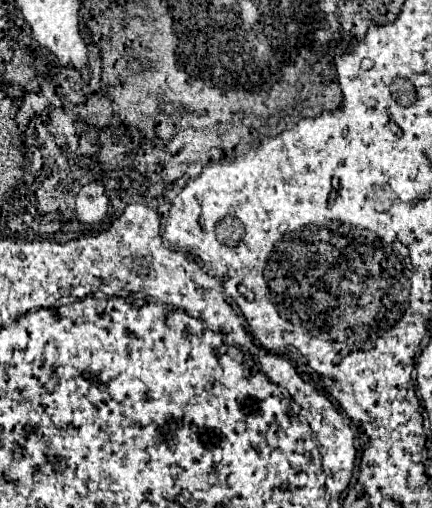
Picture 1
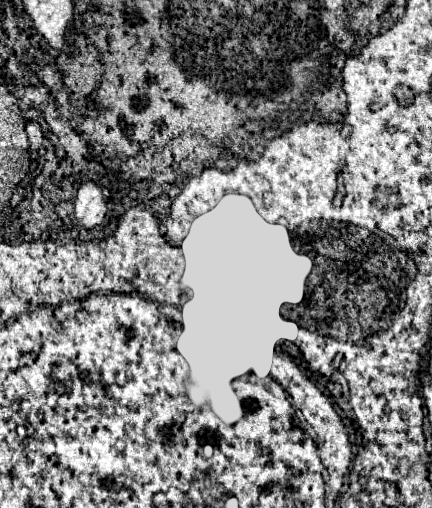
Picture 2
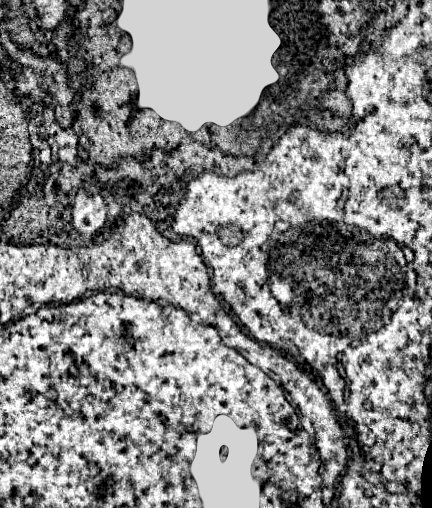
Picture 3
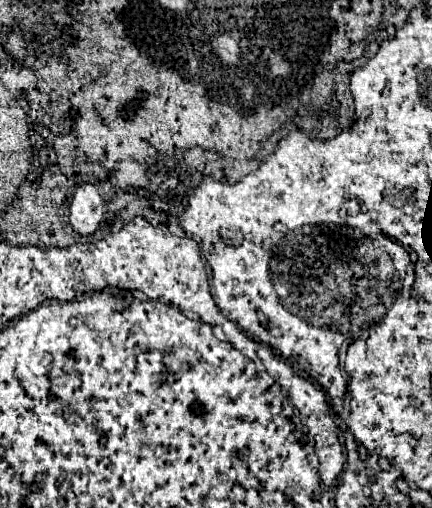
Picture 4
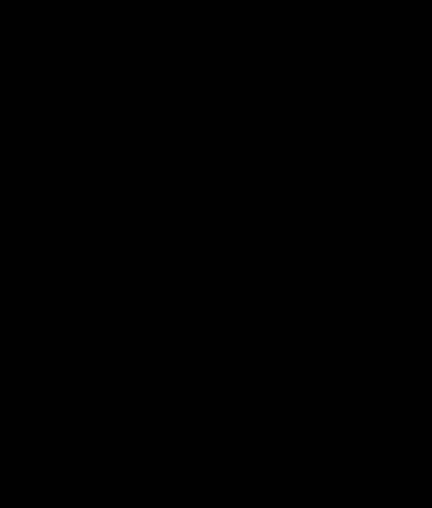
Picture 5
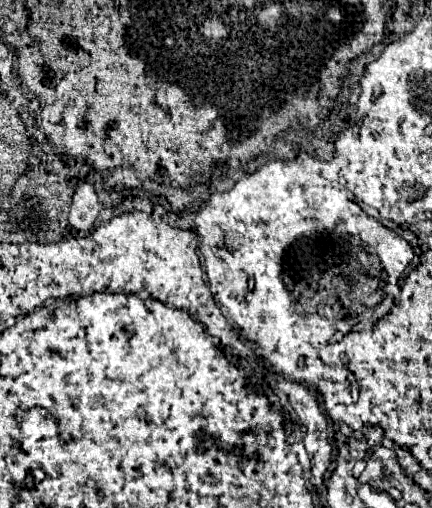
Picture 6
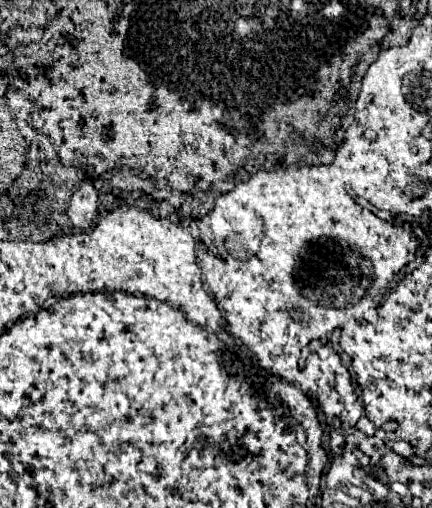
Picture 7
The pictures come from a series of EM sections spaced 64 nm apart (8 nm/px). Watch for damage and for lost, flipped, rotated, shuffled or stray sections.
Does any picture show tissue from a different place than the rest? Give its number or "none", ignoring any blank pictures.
none

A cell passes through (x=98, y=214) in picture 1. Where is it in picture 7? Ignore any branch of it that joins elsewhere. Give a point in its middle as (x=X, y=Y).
(x=84, y=205)

